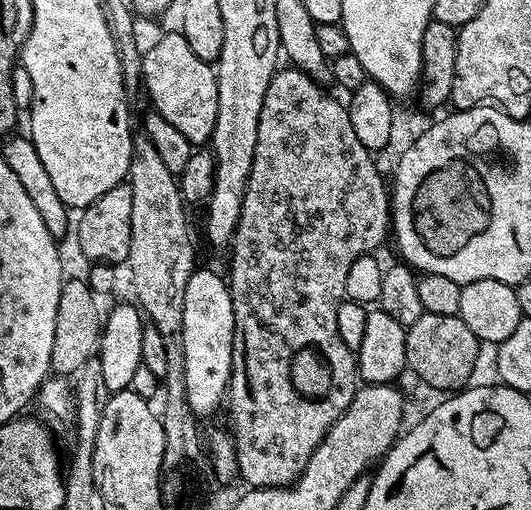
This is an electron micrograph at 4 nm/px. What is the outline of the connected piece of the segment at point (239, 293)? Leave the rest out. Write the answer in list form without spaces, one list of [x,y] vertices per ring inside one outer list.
[[[282,67],[275,72],[272,83],[268,83],[268,91],[264,95],[264,107],[260,107],[260,127],[256,127],[256,151],[252,159],[252,171],[248,175],[248,183],[244,191],[244,199],[240,207],[240,219],[234,232],[230,255],[230,302],[234,308],[234,328],[237,340],[240,342],[240,371],[232,377],[233,388],[246,388],[246,393],[239,397],[231,396],[230,426],[234,442],[234,454],[238,464],[237,476],[243,477],[247,486],[255,489],[284,489],[293,485],[296,478],[302,474],[304,467],[338,419],[348,411],[352,399],[360,388],[358,363],[355,350],[344,347],[344,339],[340,339],[340,331],[336,327],[336,307],[346,296],[348,270],[352,263],[361,257],[369,257],[382,245],[386,233],[392,229],[392,197],[388,192],[388,185],[382,182],[378,174],[378,165],[374,162],[375,154],[360,143],[356,131],[352,131],[352,119],[349,108],[342,105],[326,93],[323,86],[317,85],[304,71],[293,67]]]

